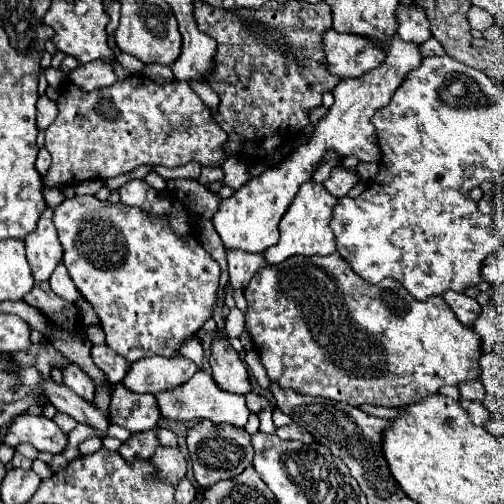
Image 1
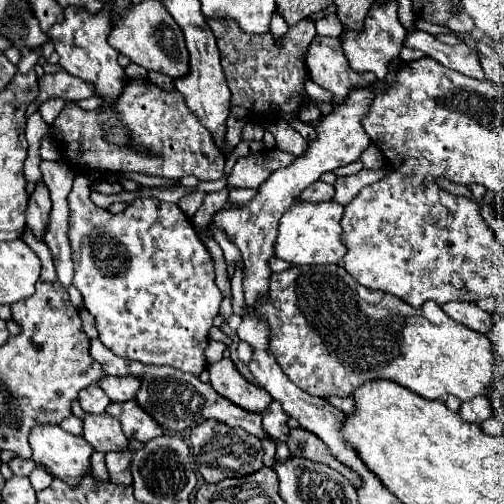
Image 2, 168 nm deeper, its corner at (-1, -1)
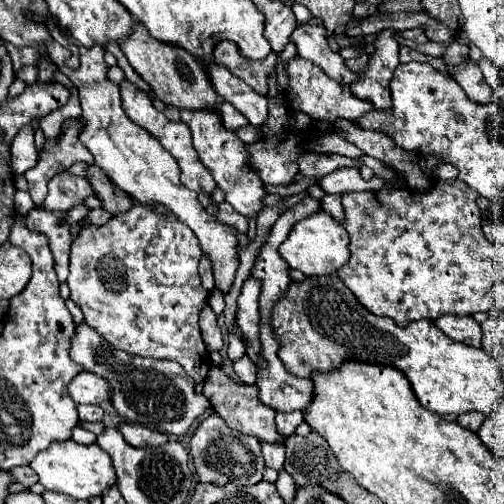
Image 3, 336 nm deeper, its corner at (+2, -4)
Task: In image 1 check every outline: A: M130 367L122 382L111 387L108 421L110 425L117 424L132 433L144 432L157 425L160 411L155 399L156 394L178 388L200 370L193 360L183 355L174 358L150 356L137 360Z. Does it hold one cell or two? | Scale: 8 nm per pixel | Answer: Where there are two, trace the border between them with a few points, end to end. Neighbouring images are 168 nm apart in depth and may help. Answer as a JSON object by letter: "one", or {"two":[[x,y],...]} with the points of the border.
{"A":{"two":[[122,381],[129,390],[154,395]]}}

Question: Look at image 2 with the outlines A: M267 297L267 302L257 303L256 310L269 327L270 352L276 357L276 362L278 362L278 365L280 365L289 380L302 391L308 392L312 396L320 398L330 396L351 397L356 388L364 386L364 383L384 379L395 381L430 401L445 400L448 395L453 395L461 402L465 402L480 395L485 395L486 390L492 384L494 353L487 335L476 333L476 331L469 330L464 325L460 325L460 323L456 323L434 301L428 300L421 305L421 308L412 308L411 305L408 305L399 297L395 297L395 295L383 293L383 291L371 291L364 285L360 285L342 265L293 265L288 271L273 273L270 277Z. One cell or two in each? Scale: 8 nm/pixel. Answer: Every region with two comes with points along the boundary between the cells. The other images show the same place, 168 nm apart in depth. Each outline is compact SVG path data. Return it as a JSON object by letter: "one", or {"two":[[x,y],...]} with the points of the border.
{"A":"one"}

